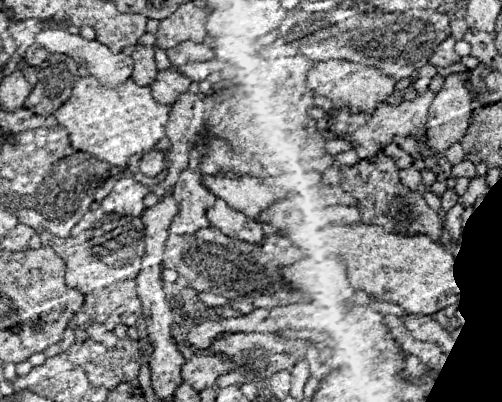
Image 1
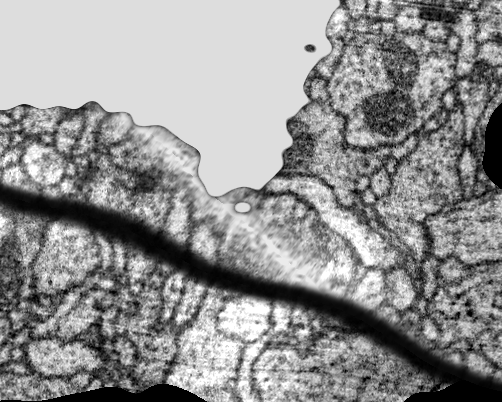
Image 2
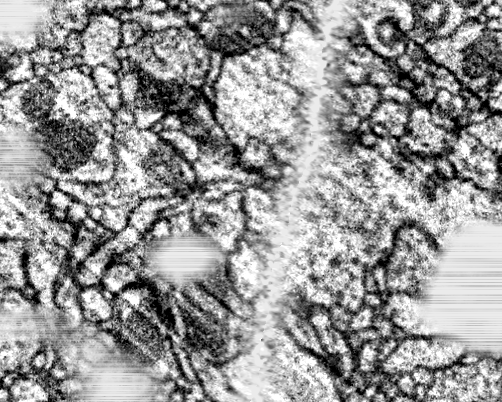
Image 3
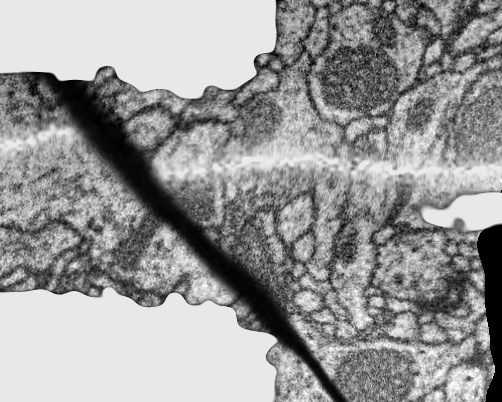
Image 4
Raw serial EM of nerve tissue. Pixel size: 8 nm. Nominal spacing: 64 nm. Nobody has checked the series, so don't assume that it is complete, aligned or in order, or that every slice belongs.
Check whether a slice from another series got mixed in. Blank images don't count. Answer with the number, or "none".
none

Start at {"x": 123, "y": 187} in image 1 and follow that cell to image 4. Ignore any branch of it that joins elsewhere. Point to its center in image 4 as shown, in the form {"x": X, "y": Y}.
{"x": 265, "y": 80}

